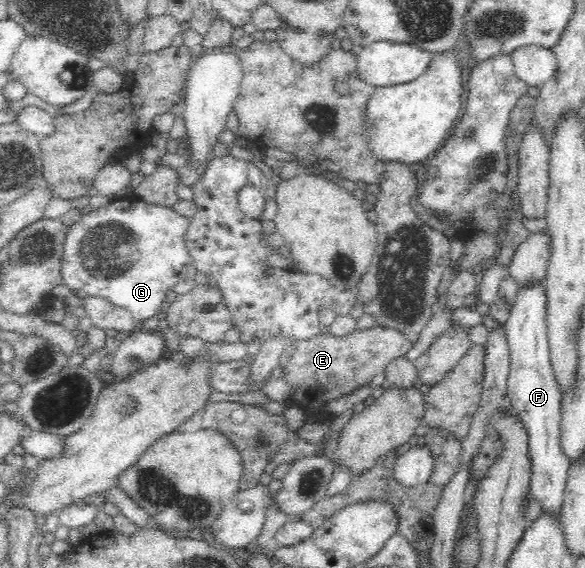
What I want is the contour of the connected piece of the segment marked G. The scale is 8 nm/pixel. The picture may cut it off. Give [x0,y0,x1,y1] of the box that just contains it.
[61,194,196,325]

